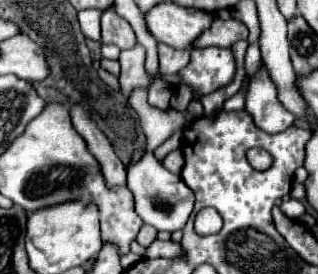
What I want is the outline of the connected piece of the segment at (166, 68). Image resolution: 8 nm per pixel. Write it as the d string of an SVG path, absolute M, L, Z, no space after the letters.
M158 44L158 54L160 54L160 72L162 74L176 74L190 60L190 50L176 50L166 44Z

